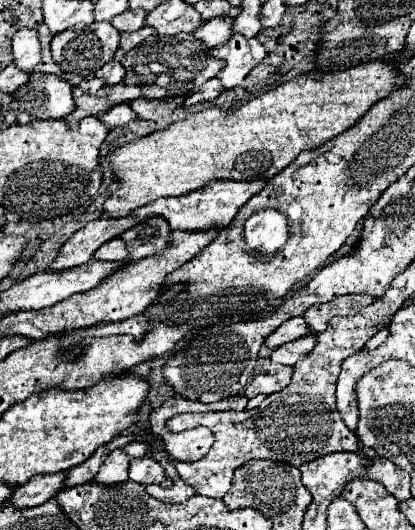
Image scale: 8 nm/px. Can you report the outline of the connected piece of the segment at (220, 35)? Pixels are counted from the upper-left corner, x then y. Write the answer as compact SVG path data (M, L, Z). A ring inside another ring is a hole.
M216 17L206 23L202 23L194 33L196 39L200 39L206 47L218 47L224 45L232 37L232 19L230 17Z

